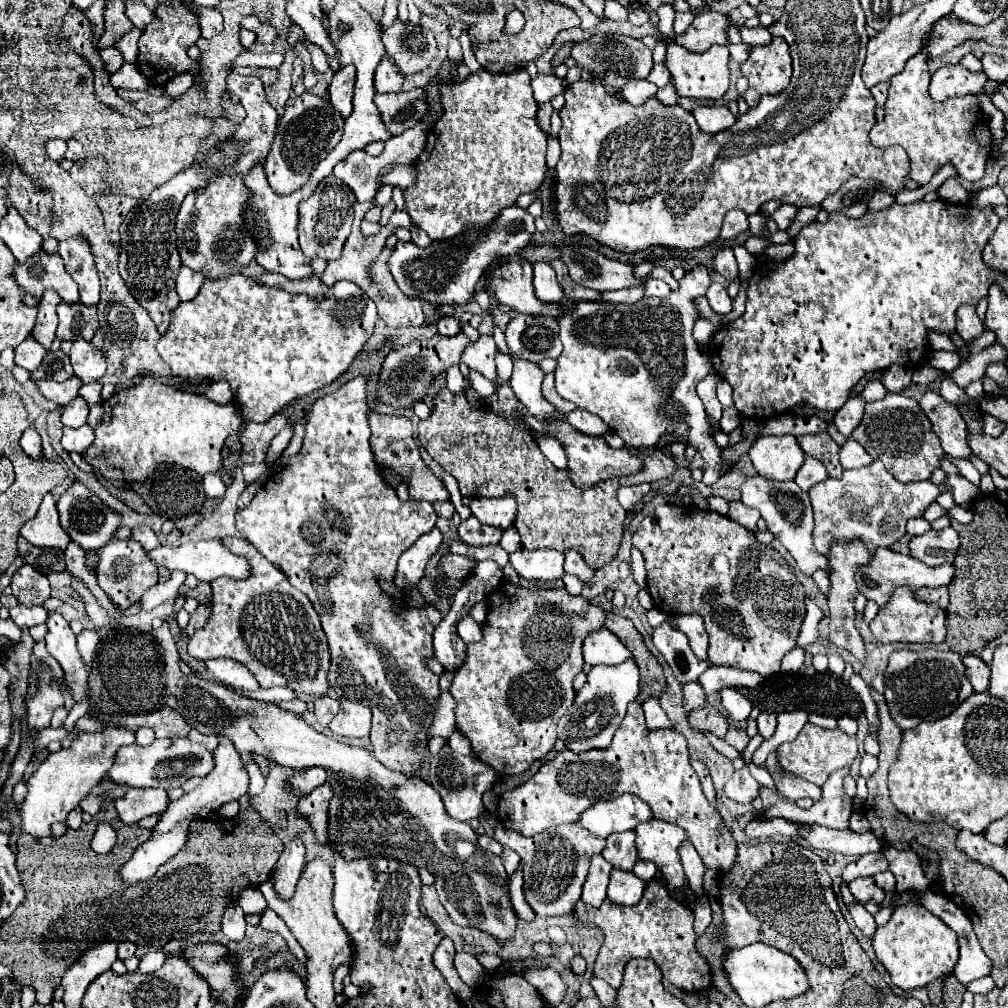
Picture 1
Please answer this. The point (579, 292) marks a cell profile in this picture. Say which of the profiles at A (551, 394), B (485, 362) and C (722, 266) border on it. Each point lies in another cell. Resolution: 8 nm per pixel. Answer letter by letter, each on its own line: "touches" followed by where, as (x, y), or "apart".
A: apart
B: apart
C: apart

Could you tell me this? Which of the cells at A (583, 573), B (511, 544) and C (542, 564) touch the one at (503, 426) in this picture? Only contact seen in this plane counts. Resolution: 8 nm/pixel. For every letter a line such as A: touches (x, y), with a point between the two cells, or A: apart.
A: touches (582, 557)
B: touches (518, 535)
C: touches (543, 548)

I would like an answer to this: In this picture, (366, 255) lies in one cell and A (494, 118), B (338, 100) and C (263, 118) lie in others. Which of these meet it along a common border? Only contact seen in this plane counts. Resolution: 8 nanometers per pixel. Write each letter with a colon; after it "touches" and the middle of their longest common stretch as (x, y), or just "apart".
A: touches (409, 216)
B: apart
C: apart

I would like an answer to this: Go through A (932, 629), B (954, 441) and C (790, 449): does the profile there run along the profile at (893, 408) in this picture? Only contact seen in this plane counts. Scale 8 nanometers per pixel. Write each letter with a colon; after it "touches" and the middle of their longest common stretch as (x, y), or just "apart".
A: apart
B: touches (931, 426)
C: apart

